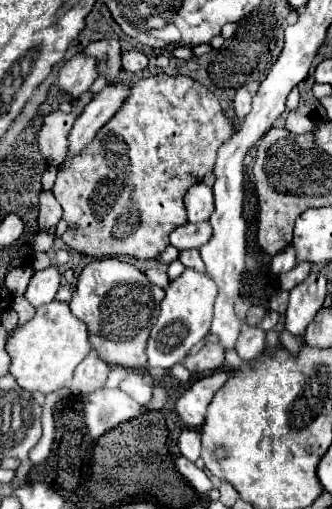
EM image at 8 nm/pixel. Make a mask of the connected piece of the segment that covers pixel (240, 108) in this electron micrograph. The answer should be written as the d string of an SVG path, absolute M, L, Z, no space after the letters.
M244 84L236 96L234 96L234 112L236 112L236 118L244 118L248 112L250 112L250 106L252 106L252 98L254 94L258 92L258 86L260 84Z

